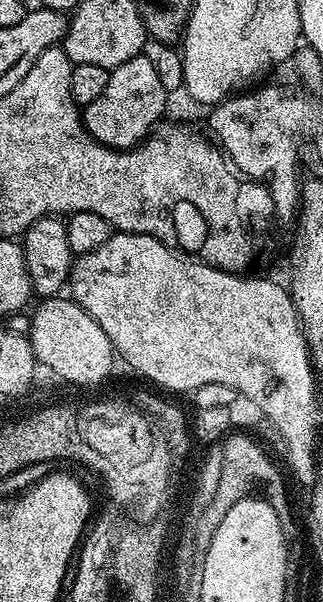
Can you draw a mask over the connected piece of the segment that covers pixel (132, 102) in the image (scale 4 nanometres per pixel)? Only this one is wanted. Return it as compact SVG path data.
M146 55L126 59L111 70L106 87L94 103L83 106L82 116L86 131L98 143L111 149L135 149L144 138L161 124L160 116L170 101L170 94L164 90L154 63Z

